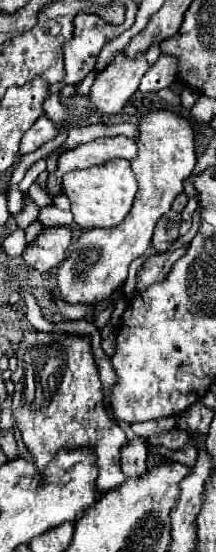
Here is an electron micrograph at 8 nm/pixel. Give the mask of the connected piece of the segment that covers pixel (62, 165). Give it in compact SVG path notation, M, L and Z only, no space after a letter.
M125 135L99 137L91 143L85 143L85 145L71 149L71 151L65 151L59 157L57 171L49 173L49 179L47 179L49 199L53 201L53 197L63 189L61 179L63 179L65 173L75 171L75 169L87 169L87 167L93 167L93 165L101 165L101 163L105 163L109 159L117 159L117 157L131 161L135 157L135 153L137 153L135 141L125 137Z

